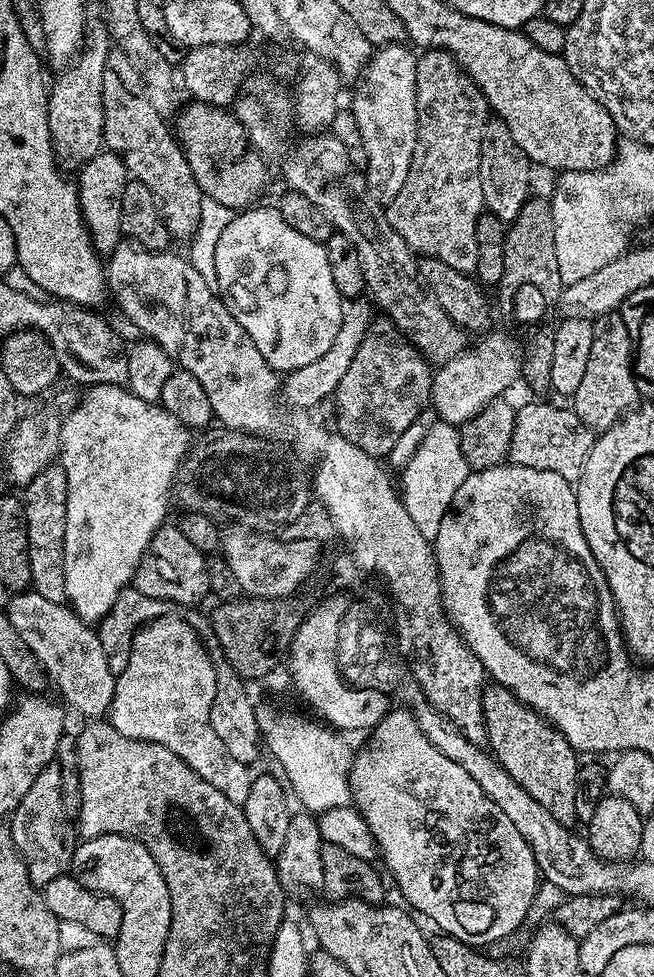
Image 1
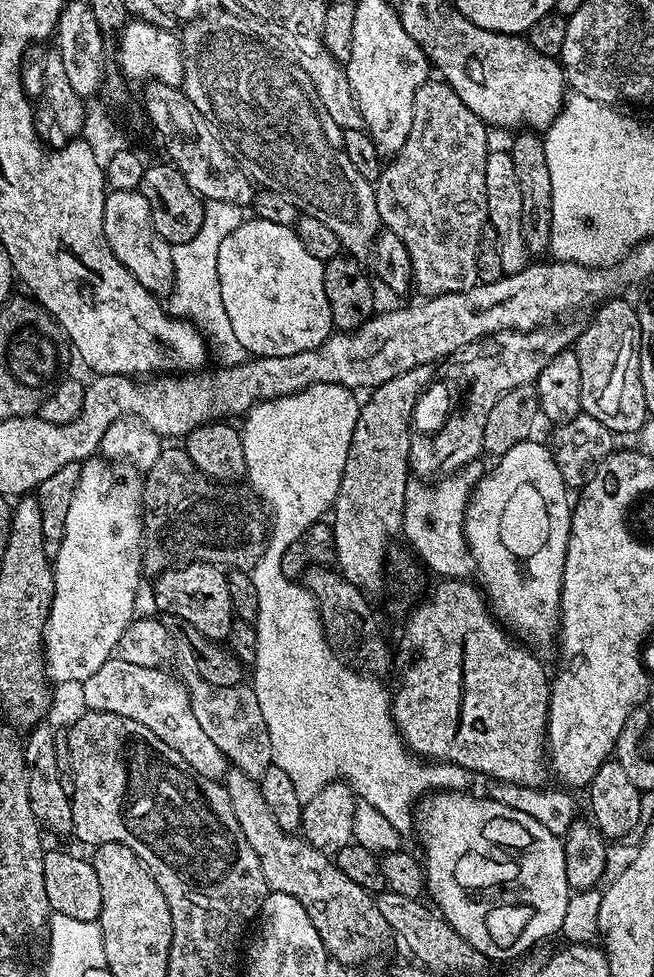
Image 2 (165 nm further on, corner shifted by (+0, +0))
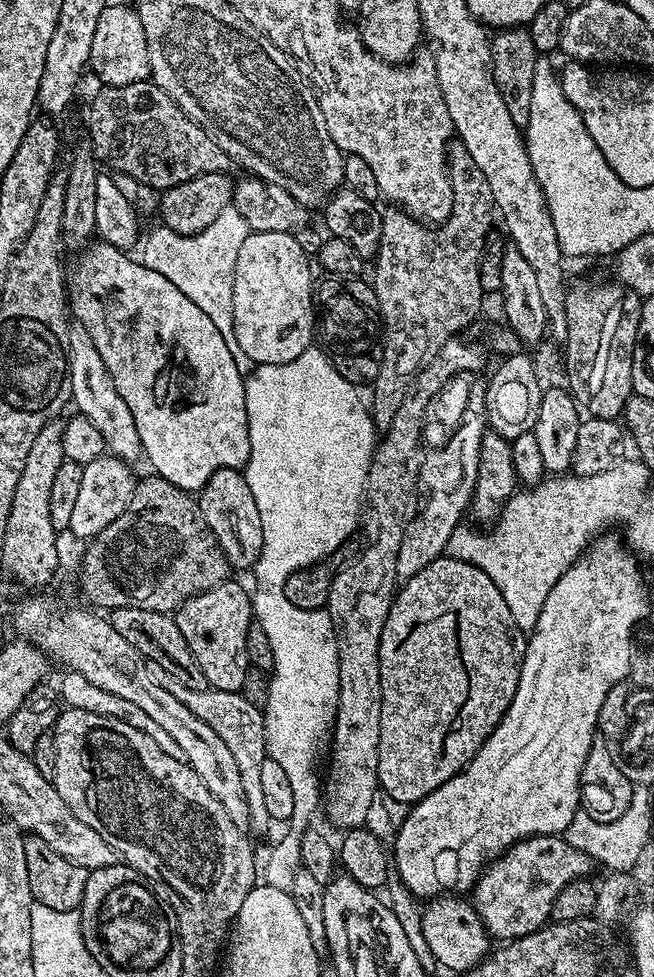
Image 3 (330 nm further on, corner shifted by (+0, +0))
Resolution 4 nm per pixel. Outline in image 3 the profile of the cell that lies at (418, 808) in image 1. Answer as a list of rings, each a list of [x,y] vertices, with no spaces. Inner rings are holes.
[[[563,835],[531,836],[525,840],[519,840],[499,860],[489,863],[480,879],[476,881],[476,886],[470,893],[470,900],[482,918],[489,937],[496,939],[497,936],[500,942],[517,940],[518,937],[536,932],[549,923],[552,903],[554,898],[558,898],[562,886],[566,886],[572,880],[587,877],[591,868],[594,868],[593,860],[586,854],[574,850],[574,846],[570,846],[570,842],[566,842]]]

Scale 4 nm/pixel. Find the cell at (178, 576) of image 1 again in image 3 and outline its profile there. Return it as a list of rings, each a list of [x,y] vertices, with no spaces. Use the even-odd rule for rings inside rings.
[[[229,578],[223,584],[214,586],[205,592],[199,592],[196,596],[191,596],[174,613],[178,630],[182,630],[182,638],[186,638],[186,646],[190,646],[202,674],[206,674],[209,689],[218,692],[241,691],[250,667],[246,654],[246,632],[254,623],[252,596],[249,589],[247,592],[242,585],[235,584],[234,580]]]

